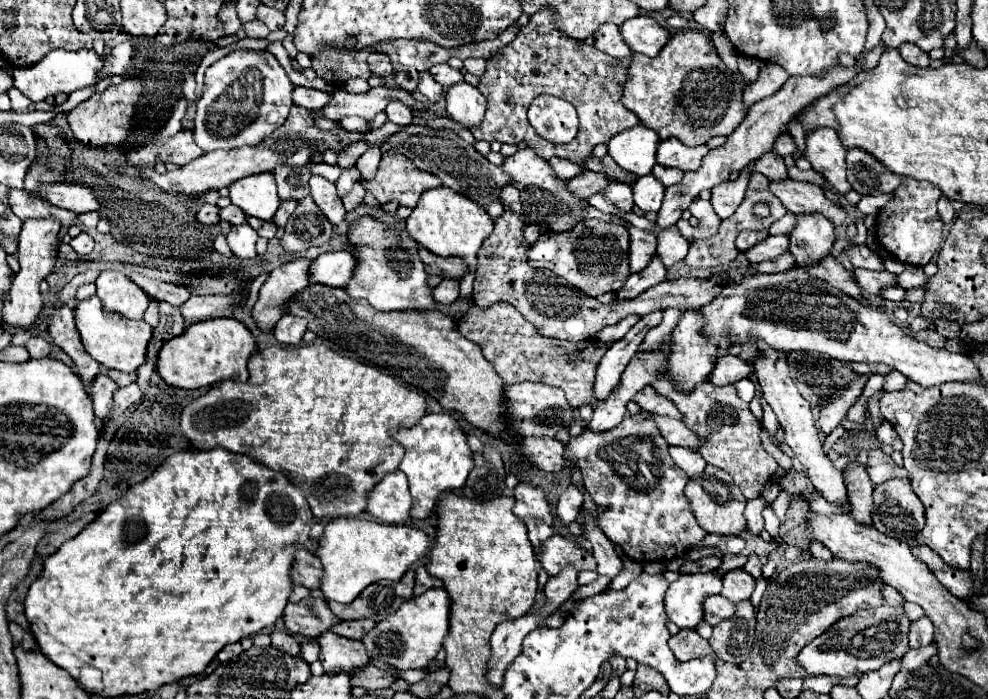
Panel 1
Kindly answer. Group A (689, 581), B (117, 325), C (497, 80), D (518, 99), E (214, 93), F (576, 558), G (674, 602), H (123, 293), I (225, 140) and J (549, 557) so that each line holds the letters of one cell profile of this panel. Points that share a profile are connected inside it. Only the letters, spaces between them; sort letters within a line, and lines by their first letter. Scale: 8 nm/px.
A G
B
C D
E I
F J
H

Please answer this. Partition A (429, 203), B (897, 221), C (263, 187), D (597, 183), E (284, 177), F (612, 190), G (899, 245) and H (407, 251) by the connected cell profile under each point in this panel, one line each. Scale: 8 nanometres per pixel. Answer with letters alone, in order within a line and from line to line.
A
B G
C
D
E
F
H

